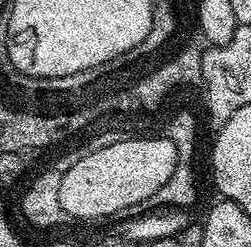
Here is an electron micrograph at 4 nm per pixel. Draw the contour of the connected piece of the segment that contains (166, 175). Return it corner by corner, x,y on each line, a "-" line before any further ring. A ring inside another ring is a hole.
123,137
115,144
89,153
61,172
60,203
71,220
106,219
109,215
118,217
134,209
129,207
134,207
163,190
178,165
176,146
165,137
130,138

